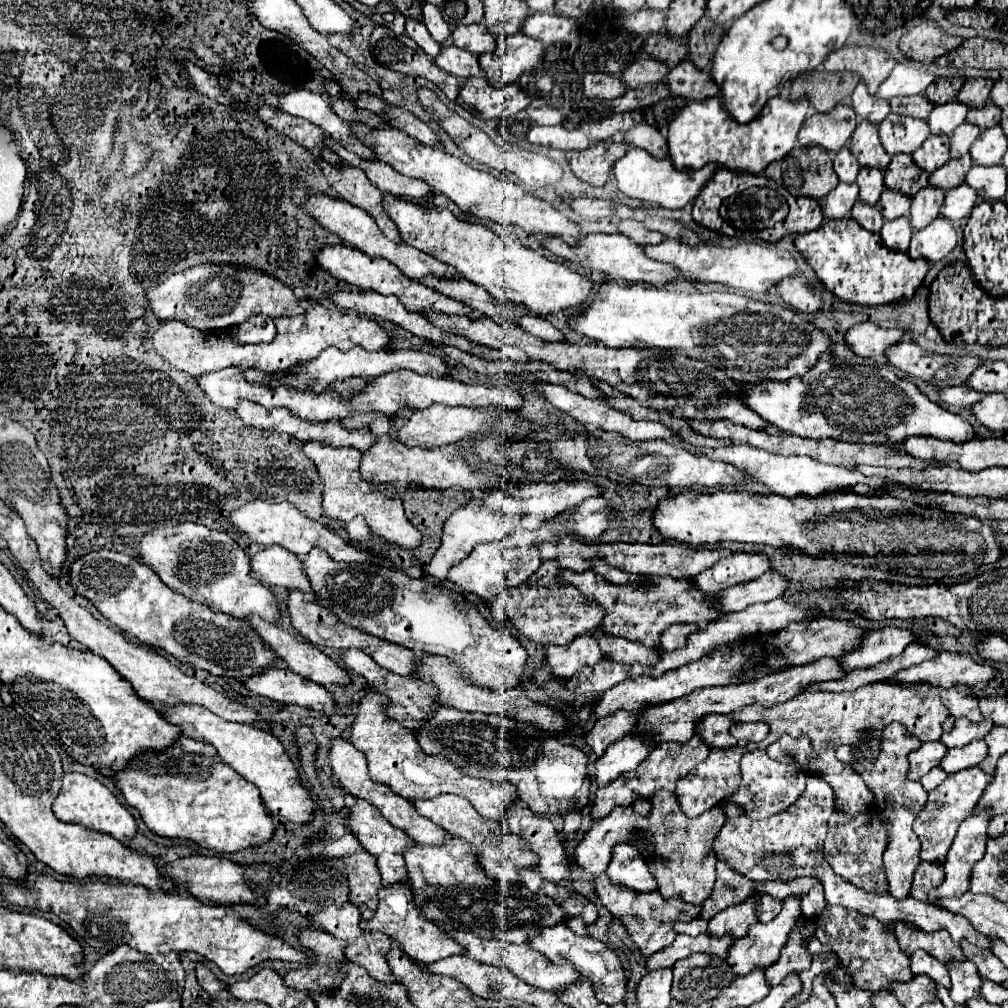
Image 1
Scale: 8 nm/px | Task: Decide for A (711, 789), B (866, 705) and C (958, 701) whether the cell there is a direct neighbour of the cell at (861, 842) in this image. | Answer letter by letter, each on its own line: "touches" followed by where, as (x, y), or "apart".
A: apart
B: touches (852, 813)
C: apart

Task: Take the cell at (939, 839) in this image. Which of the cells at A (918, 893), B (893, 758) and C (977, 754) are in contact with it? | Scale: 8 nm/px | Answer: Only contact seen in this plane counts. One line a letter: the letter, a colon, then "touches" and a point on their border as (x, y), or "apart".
A: touches (930, 860)
B: touches (914, 829)
C: touches (964, 768)

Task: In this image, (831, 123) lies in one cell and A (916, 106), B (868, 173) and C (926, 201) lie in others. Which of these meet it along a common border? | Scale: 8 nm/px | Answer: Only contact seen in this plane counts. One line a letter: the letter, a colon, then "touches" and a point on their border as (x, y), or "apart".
A: apart
B: apart
C: apart

